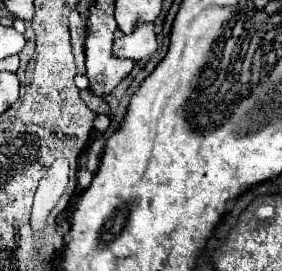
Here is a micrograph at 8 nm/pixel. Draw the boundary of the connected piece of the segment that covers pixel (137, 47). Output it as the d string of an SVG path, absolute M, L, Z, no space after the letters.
M152 22L140 24L132 34L118 34L118 38L114 40L114 54L136 62L146 56L152 56L156 48L158 42L156 42L156 32Z

